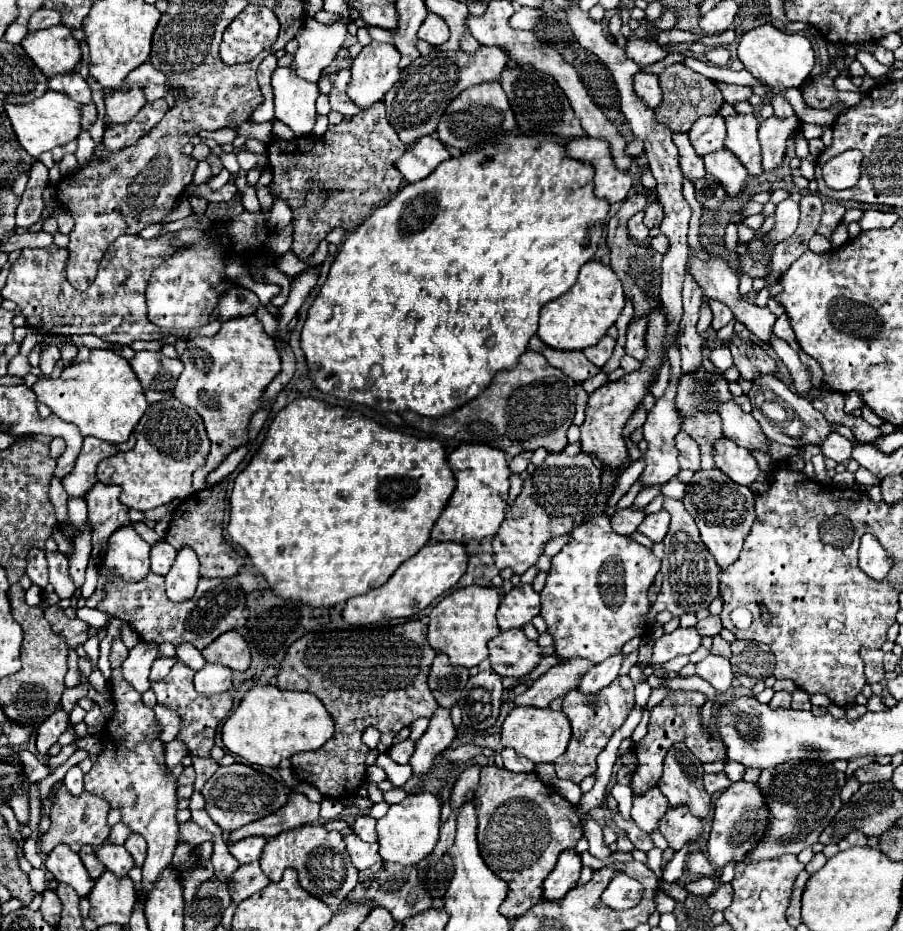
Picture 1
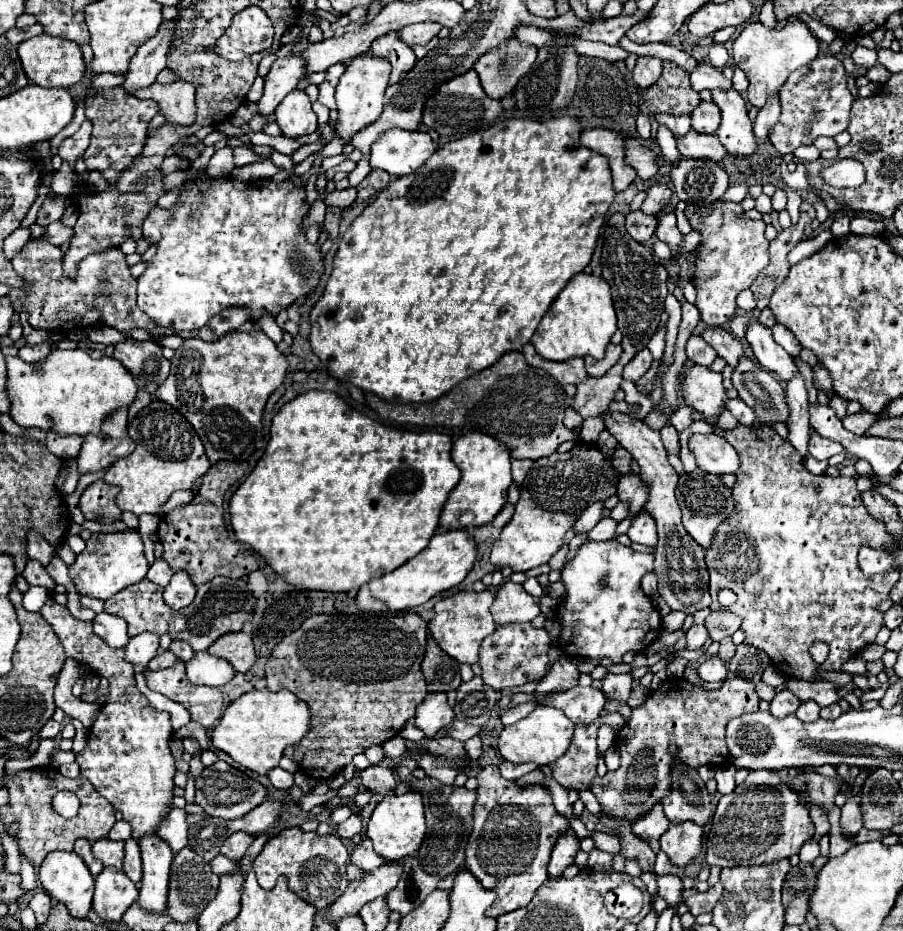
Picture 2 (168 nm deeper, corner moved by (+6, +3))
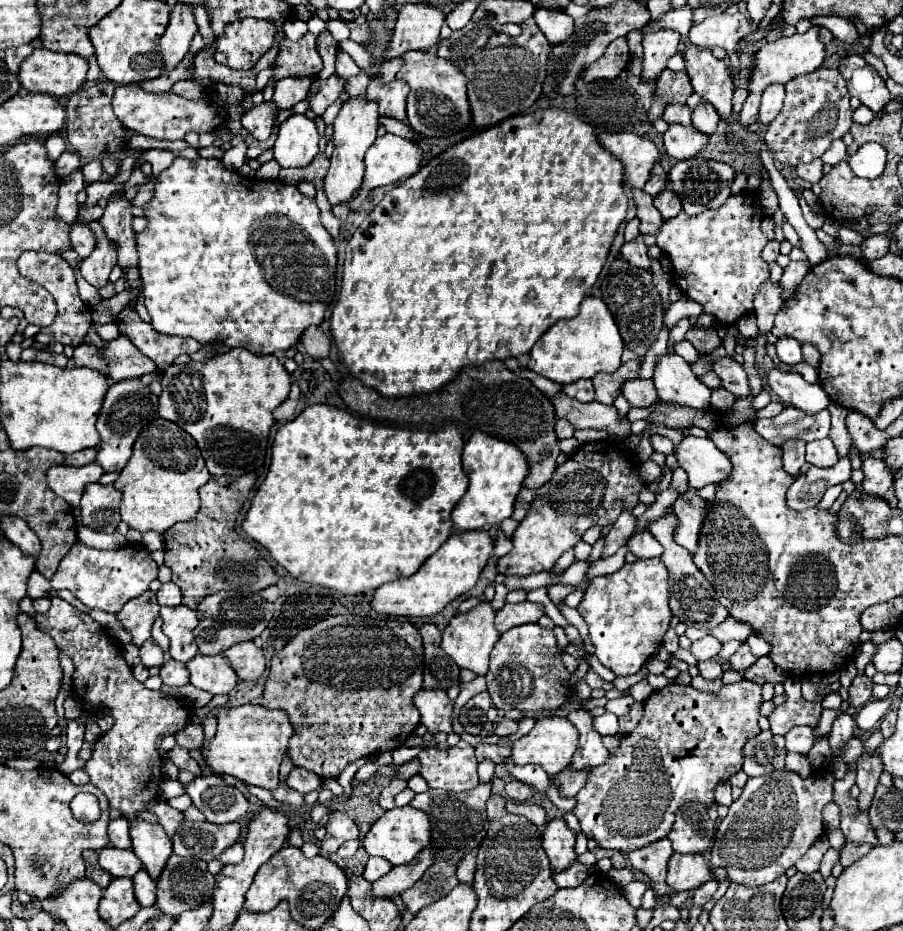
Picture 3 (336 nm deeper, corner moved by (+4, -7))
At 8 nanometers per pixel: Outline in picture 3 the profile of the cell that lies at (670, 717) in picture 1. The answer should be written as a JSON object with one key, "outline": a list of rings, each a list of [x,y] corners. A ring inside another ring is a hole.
{"outline":[[[741,680],[737,684],[725,686],[719,694],[699,692],[693,686],[669,684],[663,690],[651,692],[643,702],[645,714],[631,734],[621,738],[621,746],[603,766],[597,766],[593,780],[577,794],[577,806],[573,814],[579,818],[581,830],[597,840],[601,848],[615,848],[619,852],[631,852],[643,848],[659,838],[665,838],[673,826],[675,810],[689,800],[697,800],[709,806],[713,790],[719,782],[729,780],[741,770],[743,754],[741,748],[745,740],[759,734],[759,706],[763,704],[761,686],[751,680]]]}

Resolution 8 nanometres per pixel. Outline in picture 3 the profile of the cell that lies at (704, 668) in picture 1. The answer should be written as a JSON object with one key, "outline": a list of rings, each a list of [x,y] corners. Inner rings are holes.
{"outline":[[[717,660],[697,662],[697,668],[699,668],[699,674],[701,674],[705,680],[717,680],[717,678],[721,678],[721,674],[723,674],[723,666],[721,666]]]}

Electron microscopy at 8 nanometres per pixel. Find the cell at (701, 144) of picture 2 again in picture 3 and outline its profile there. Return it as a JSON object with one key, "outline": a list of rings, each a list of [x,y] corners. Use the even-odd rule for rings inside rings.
{"outline":[[[669,126],[669,130],[663,134],[667,154],[675,160],[689,160],[703,152],[707,146],[707,136],[697,132],[695,128],[685,126]]]}

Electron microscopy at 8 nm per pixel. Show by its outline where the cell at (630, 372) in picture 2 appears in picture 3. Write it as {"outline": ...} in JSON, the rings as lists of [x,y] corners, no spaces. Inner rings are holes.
{"outline":[[[629,380],[621,388],[623,396],[629,400],[631,406],[651,406],[657,400],[657,390],[653,380]]]}

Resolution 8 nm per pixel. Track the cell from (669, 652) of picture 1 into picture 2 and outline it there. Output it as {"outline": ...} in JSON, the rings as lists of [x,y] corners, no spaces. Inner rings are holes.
{"outline":[[[691,626],[691,630],[685,634],[685,638],[687,638],[689,650],[699,650],[709,640],[709,632],[705,626]]]}

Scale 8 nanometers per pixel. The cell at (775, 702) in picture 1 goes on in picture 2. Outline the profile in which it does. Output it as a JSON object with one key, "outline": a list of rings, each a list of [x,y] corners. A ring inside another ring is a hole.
{"outline":[[[783,690],[783,692],[777,692],[775,698],[771,700],[771,710],[769,712],[775,718],[785,718],[785,716],[793,714],[799,708],[799,704],[801,704],[801,700],[793,692]]]}

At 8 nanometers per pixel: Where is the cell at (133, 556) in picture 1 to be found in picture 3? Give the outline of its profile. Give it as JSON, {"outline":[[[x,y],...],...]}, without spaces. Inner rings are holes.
{"outline":[[[77,542],[61,560],[59,570],[51,578],[51,586],[55,590],[67,588],[87,608],[99,608],[117,614],[123,602],[137,598],[149,588],[151,580],[157,578],[157,568],[159,566],[151,560],[149,552],[143,546],[125,546],[119,550],[95,550]]]}

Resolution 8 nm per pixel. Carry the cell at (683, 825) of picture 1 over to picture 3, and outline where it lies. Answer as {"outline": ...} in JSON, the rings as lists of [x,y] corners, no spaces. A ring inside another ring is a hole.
{"outline":[[[675,852],[667,868],[667,884],[675,890],[693,890],[703,882],[713,880],[709,866],[701,854],[679,854]]]}

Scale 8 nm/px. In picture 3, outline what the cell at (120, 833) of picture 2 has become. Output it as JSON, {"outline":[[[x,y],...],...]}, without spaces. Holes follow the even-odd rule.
{"outline":[[[125,818],[111,820],[109,822],[109,838],[111,838],[111,846],[115,846],[115,848],[131,848],[129,822]]]}

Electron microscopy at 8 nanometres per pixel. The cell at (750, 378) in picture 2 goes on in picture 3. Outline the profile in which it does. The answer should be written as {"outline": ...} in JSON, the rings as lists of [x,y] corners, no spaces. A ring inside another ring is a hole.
{"outline":[[[717,356],[715,364],[713,364],[713,370],[723,380],[723,386],[735,398],[749,398],[749,396],[753,396],[753,390],[749,386],[749,376],[747,376],[743,364],[735,362],[729,356],[725,356],[725,358],[719,358]]]}

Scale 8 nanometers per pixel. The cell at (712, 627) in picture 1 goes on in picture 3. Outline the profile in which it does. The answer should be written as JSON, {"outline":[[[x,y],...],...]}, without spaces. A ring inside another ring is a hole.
{"outline":[[[727,618],[723,620],[719,626],[715,626],[711,630],[711,636],[715,636],[719,642],[729,642],[729,640],[739,640],[739,642],[745,642],[747,636],[751,634],[751,628],[739,620],[733,620],[733,618]]]}

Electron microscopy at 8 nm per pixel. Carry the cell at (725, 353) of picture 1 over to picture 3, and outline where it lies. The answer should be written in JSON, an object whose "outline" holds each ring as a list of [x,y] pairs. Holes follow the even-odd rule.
{"outline":[[[687,340],[675,344],[675,354],[679,354],[681,358],[685,358],[687,362],[697,362],[697,360],[699,360],[699,352],[697,352],[695,346],[691,346],[691,342],[687,342]]]}

